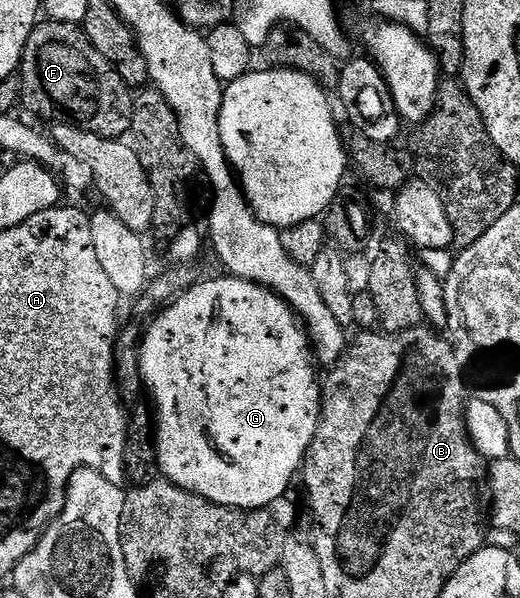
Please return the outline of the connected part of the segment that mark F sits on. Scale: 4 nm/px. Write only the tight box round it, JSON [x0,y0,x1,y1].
[20,21,135,138]

